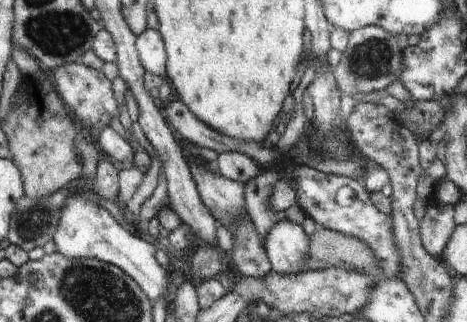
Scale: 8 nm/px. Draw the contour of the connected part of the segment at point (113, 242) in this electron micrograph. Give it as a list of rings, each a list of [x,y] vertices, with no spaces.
[[[87,193],[69,196],[58,212],[58,225],[53,235],[56,249],[68,259],[94,258],[123,269],[142,288],[152,302],[168,295],[170,276],[156,261],[158,245],[150,238],[131,235],[102,206],[85,199]]]

